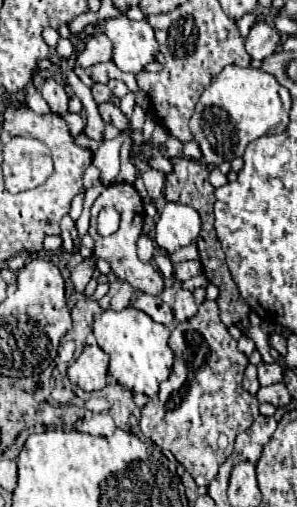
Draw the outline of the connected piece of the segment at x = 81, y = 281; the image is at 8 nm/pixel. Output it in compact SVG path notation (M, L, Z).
M95 257L93 259L83 259L83 263L75 265L75 269L71 271L71 283L73 283L73 289L75 293L83 293L87 283L91 281L91 275L93 275L93 269L95 269Z

